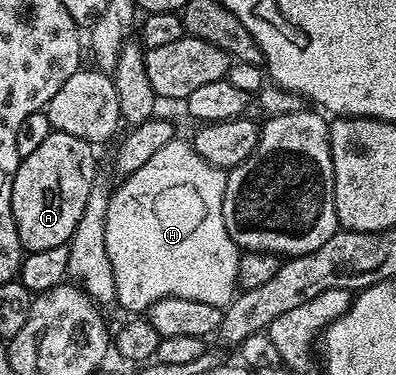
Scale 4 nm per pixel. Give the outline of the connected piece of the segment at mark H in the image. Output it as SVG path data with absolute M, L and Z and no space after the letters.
M174 141L163 145L147 165L135 169L135 173L124 176L119 186L109 197L109 208L107 209L107 257L111 259L111 269L115 275L115 289L117 290L116 306L121 306L125 313L145 313L155 301L159 301L162 295L174 295L175 297L191 297L191 301L207 301L207 305L215 305L222 309L229 306L233 296L238 294L237 274L239 273L239 257L241 251L237 242L227 233L227 225L223 221L223 197L225 196L226 172L219 167L212 167L188 142L180 143Z

